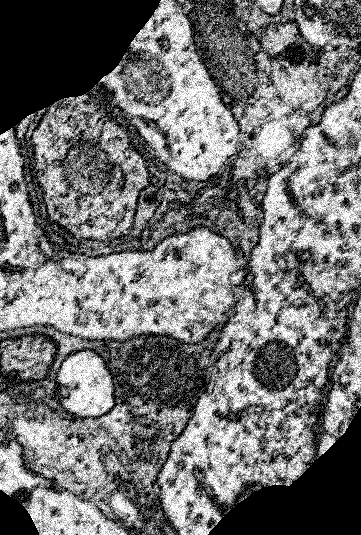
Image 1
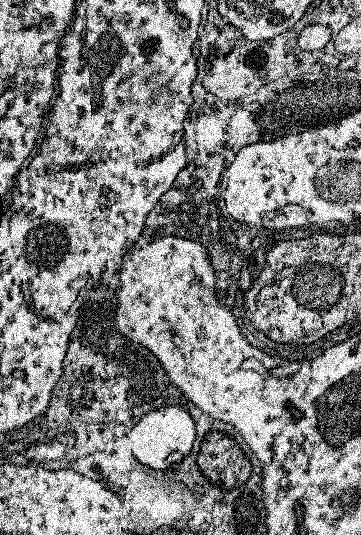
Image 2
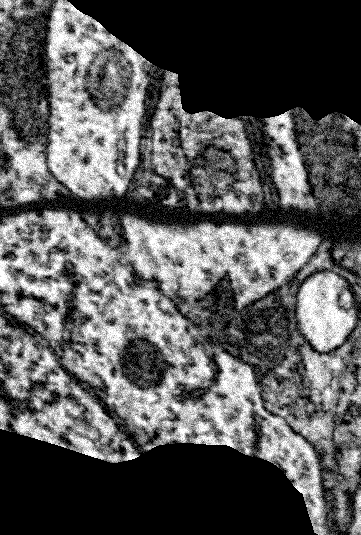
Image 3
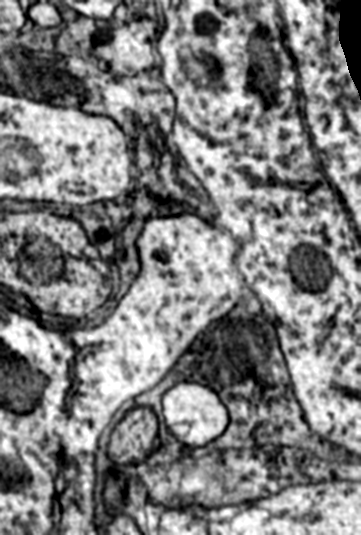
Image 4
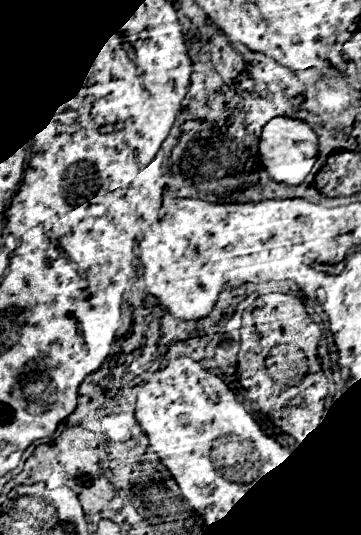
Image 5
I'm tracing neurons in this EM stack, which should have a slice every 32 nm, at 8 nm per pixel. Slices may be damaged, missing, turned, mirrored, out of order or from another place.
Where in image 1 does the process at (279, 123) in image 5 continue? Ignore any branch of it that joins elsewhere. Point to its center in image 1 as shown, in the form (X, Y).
(89, 380)

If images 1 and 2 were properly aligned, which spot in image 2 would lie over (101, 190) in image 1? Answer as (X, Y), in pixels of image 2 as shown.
(291, 292)

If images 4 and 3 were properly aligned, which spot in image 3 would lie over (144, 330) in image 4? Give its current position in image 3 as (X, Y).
(255, 244)

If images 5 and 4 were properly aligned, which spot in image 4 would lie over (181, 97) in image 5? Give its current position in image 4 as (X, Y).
(299, 402)

